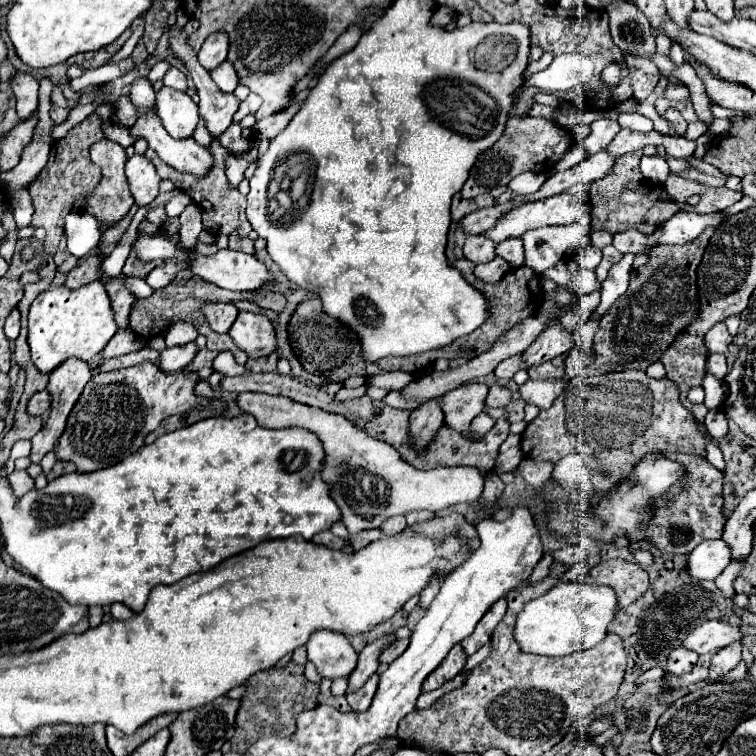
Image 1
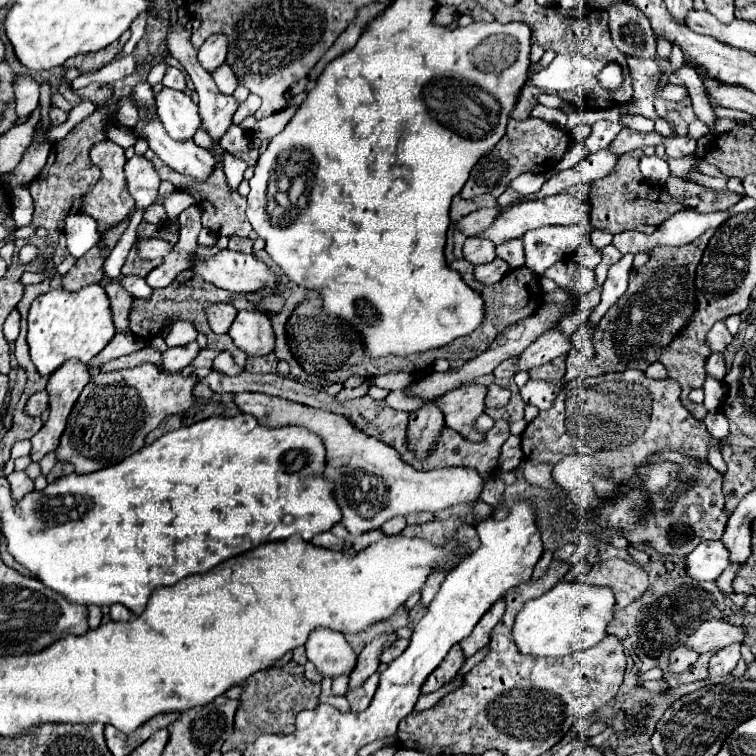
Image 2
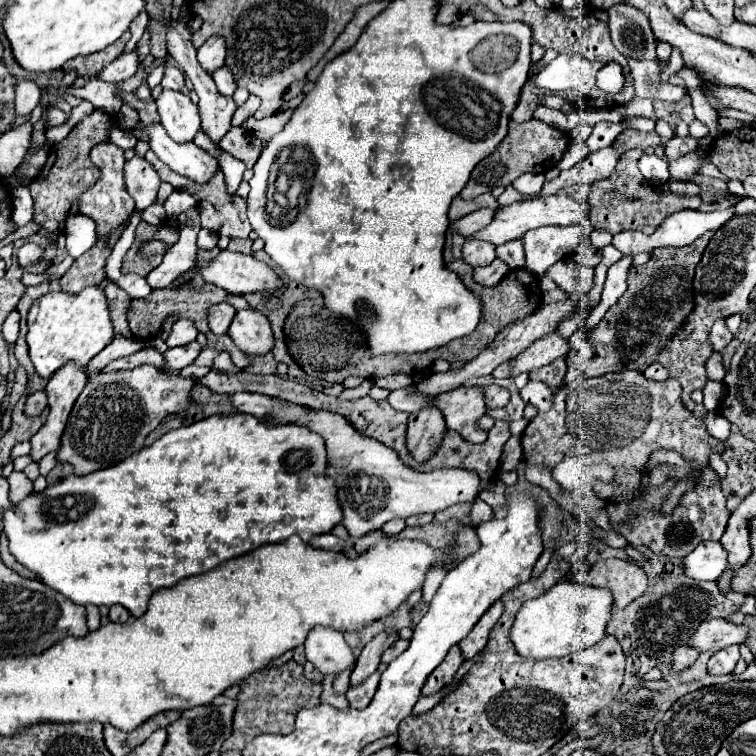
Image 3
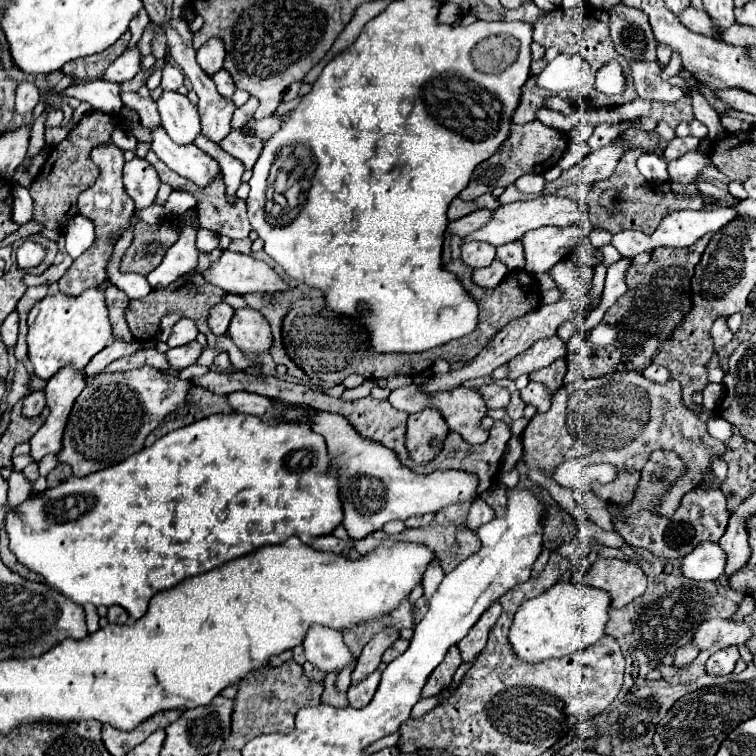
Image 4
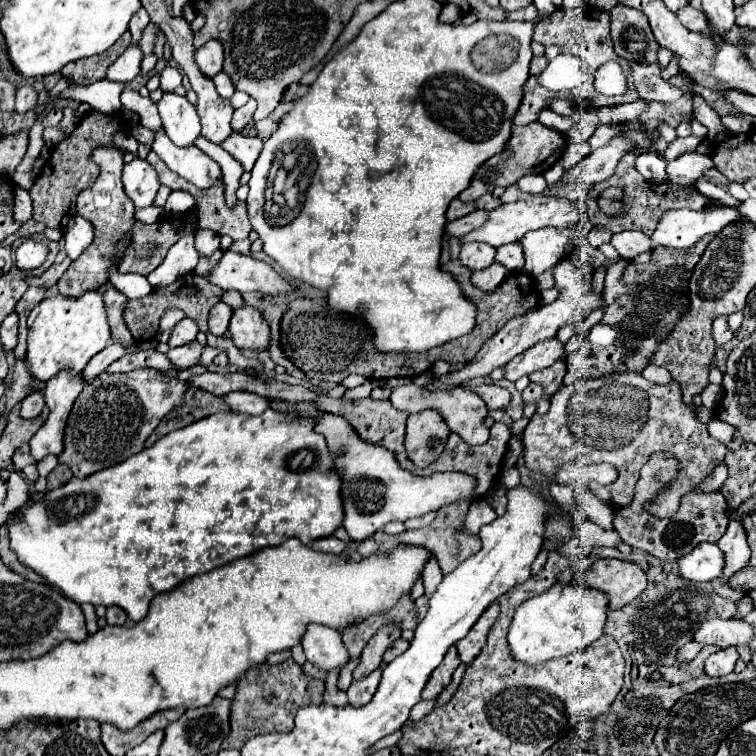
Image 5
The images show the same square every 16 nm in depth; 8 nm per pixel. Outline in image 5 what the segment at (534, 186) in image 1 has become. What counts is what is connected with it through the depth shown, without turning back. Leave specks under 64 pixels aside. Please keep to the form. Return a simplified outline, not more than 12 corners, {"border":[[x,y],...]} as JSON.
{"border":[[540,174],[520,178],[518,186],[528,194],[548,188]]}

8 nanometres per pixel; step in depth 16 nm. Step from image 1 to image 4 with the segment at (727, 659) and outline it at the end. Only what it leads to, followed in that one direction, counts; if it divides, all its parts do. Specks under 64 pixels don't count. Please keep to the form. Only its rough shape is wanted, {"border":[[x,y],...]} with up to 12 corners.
{"border":[[736,646],[706,660],[706,674],[730,674],[740,654]]}

